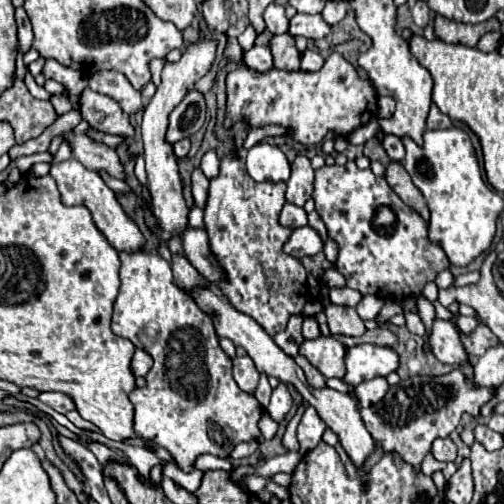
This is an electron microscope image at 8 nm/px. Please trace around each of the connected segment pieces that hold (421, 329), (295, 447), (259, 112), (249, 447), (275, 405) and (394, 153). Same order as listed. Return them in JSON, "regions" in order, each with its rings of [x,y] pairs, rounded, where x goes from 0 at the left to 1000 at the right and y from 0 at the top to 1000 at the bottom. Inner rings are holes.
{"regions":[[[[804,617],[804,637],[808,637],[808,641],[804,641],[808,653],[812,653],[819,665],[831,665],[831,669],[843,665],[843,645],[839,645],[839,637],[835,637],[831,625]]],[[[593,808],[593,812],[589,812],[589,819],[581,823],[581,831],[573,835],[573,843],[569,843],[569,851],[565,851],[562,883],[565,883],[565,891],[569,891],[569,895],[593,895],[593,875],[589,875],[589,867],[585,867],[585,851],[589,851],[589,843],[593,843],[597,815],[601,815],[601,808]]],[[[657,105],[633,141],[502,141],[474,133],[450,149],[450,216],[446,256],[466,244],[486,244],[498,256],[530,252],[538,244],[558,248],[577,276],[613,292],[633,288],[649,264],[677,272],[696,268],[720,252],[748,224],[748,181],[736,157],[716,157],[704,133],[673,105]]],[[[502,871],[498,879],[474,879],[474,883],[466,883],[466,891],[462,891],[458,907],[462,907],[462,911],[490,907],[490,903],[506,899],[506,895],[510,895],[510,887],[514,887],[514,875],[510,875],[510,871]]],[[[554,760],[554,768],[550,772],[542,772],[542,784],[538,784],[538,800],[534,800],[534,808],[530,808],[530,815],[538,819],[538,827],[554,839],[562,827],[565,827],[565,819],[577,812],[577,784],[573,784],[573,772],[569,772],[569,764],[562,764],[562,760]]],[[[764,268],[760,292],[764,292],[768,308],[772,308],[780,319],[800,319],[800,312],[804,312],[804,292],[800,292],[800,280],[796,280],[788,268]]]]}

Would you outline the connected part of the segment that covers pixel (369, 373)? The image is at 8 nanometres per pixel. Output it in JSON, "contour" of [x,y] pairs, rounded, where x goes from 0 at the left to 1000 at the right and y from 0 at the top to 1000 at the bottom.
{"contour":[[[704,685],[688,692],[681,756],[704,768],[716,756],[772,744],[776,736],[788,732],[788,724],[792,724],[792,708],[776,688]]]}

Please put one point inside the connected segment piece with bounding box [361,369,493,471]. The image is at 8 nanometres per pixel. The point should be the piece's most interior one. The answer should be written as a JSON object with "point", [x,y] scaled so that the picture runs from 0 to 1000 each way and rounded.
{"point":[829,813]}

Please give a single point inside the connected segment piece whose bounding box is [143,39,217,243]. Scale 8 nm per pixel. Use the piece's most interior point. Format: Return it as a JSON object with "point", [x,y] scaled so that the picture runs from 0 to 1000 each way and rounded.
{"point":[323,355]}

